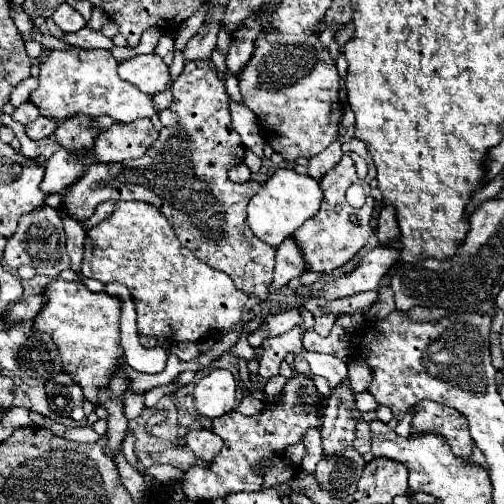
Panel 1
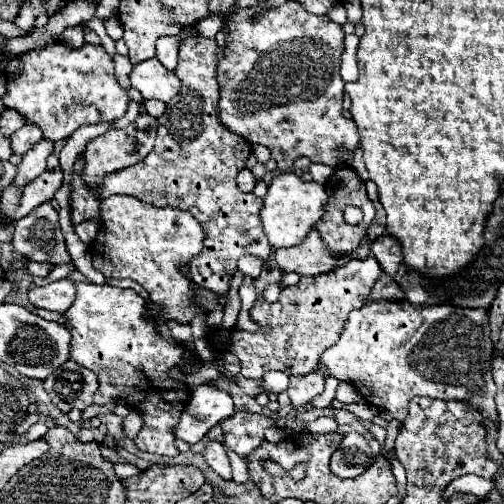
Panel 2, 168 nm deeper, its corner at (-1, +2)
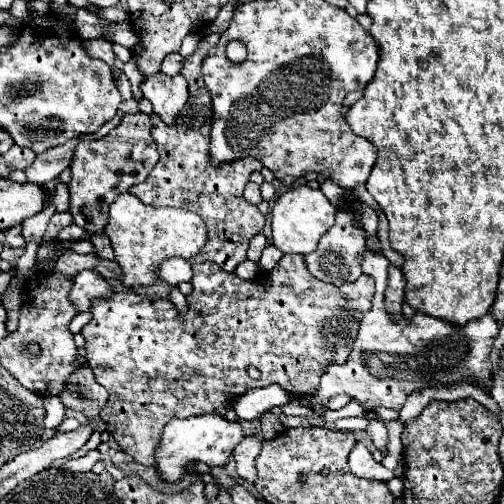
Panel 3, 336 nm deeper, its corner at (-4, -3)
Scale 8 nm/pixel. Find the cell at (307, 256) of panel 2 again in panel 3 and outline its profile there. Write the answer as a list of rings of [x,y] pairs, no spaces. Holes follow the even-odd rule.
[[[342,202],[336,208],[336,224],[320,238],[318,248],[312,254],[306,254],[304,259],[306,266],[308,266],[308,272],[314,278],[318,278],[326,284],[340,286],[344,282],[354,282],[360,278],[360,274],[362,274],[360,264],[364,260],[364,248],[366,248],[364,230],[362,230],[362,226],[356,226],[352,212],[346,210],[346,202]]]

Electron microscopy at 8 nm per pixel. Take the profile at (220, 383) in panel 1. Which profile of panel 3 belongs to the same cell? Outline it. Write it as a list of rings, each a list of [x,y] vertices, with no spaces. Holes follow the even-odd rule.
[[[216,414],[192,416],[192,418],[174,418],[164,426],[160,444],[156,448],[156,470],[166,484],[176,484],[184,474],[188,474],[188,464],[204,462],[212,466],[226,466],[232,458],[236,444],[244,440],[238,422],[228,422]]]

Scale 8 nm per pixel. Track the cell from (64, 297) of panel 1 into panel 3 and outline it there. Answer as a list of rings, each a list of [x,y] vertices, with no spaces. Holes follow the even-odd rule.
[[[296,254],[296,256],[282,256],[282,260],[278,262],[278,266],[270,272],[264,272],[260,270],[258,272],[258,278],[252,278],[252,280],[240,280],[234,272],[226,272],[222,270],[218,264],[214,262],[204,262],[204,264],[196,264],[192,266],[194,268],[194,292],[190,296],[186,296],[186,302],[188,302],[188,310],[182,314],[176,310],[176,306],[168,300],[168,298],[160,298],[158,302],[152,300],[152,298],[146,298],[146,296],[140,296],[136,292],[116,292],[108,302],[94,302],[92,304],[92,322],[86,324],[82,328],[82,334],[86,338],[86,360],[96,376],[96,382],[102,384],[108,392],[110,392],[110,398],[100,414],[100,418],[106,422],[106,424],[112,424],[114,430],[112,430],[112,436],[114,440],[118,442],[118,446],[130,454],[138,464],[144,464],[144,466],[154,466],[154,450],[156,450],[156,442],[160,440],[160,434],[166,426],[166,422],[170,418],[188,418],[188,416],[198,416],[198,414],[218,414],[218,416],[224,416],[226,410],[232,406],[232,402],[246,394],[248,390],[252,388],[264,388],[264,386],[270,386],[270,384],[278,384],[282,386],[292,398],[304,398],[308,394],[314,394],[314,390],[318,390],[318,384],[320,384],[320,376],[322,372],[326,370],[328,364],[336,362],[346,362],[348,360],[348,354],[352,350],[352,344],[356,340],[356,334],[358,334],[358,326],[360,326],[360,320],[364,318],[364,314],[370,310],[372,306],[372,296],[374,296],[374,282],[370,276],[362,274],[356,282],[352,284],[342,284],[342,286],[332,286],[332,284],[324,284],[316,278],[312,278],[306,270],[306,262],[304,262],[304,256]],[[248,366],[258,368],[260,372],[260,378],[250,378],[248,376]]]

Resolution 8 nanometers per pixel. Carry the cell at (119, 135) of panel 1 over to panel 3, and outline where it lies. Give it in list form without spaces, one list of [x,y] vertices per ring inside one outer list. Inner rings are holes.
[[[138,112],[124,116],[124,120],[108,136],[78,144],[74,162],[70,166],[72,178],[68,182],[68,212],[72,214],[74,224],[82,226],[90,234],[100,234],[108,224],[108,208],[116,200],[116,196],[148,178],[152,168],[158,164],[158,150],[150,134],[150,126],[150,116]]]

